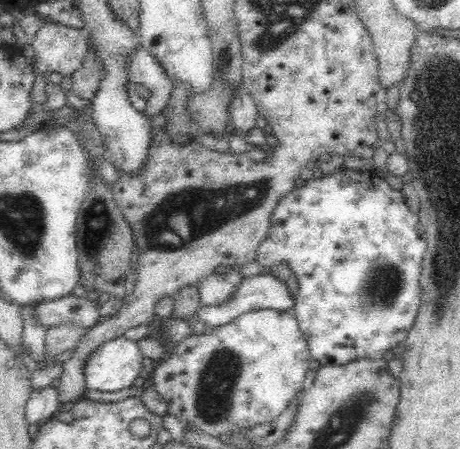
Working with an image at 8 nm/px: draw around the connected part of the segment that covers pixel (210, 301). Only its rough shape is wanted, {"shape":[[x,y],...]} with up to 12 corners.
{"shape":[[240,267],[213,273],[197,285],[202,306],[230,302],[244,280]]}

